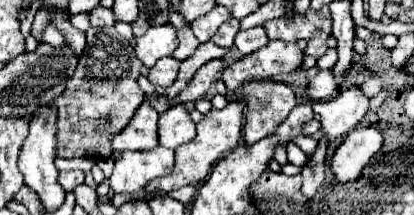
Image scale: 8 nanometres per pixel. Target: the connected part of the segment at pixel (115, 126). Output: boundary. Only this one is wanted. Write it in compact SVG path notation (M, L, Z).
M88 28L86 38L88 42L78 60L76 72L68 80L68 88L54 102L58 108L56 156L106 160L112 156L112 136L128 126L136 108L144 100L144 92L136 82L142 62L128 42L116 40L106 28Z

